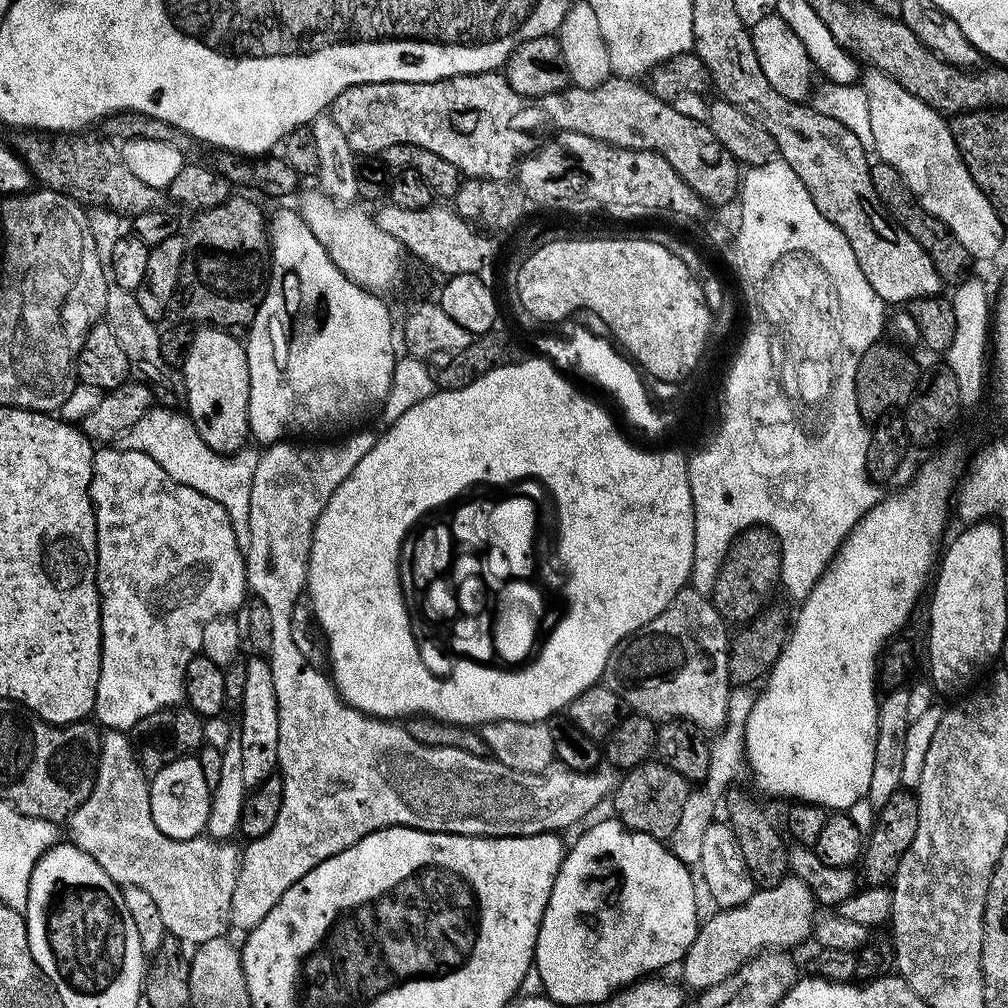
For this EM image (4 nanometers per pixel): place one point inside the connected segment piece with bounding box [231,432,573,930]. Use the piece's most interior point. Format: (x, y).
(346, 774)

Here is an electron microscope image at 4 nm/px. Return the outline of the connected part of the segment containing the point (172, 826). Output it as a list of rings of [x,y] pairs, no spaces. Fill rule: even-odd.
[[[192,754],[181,756],[151,777],[150,783],[150,810],[157,830],[171,839],[195,841],[207,826],[212,798],[212,789],[202,774],[199,759]]]

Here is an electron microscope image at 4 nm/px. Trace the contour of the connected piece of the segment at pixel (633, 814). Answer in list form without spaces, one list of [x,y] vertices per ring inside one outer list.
[[[659,762],[640,764],[637,768],[627,769],[623,773],[620,785],[615,785],[610,803],[615,819],[634,832],[650,834],[654,839],[664,842],[674,834],[681,821],[682,808],[690,791],[690,781],[670,766]]]

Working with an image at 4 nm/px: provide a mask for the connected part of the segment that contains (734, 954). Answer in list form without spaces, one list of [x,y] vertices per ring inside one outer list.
[[[788,874],[777,885],[757,889],[749,900],[736,908],[719,909],[697,929],[696,938],[680,963],[680,970],[685,982],[695,990],[703,990],[725,980],[737,969],[737,966],[754,956],[763,948],[792,950],[795,944],[813,935],[814,917],[817,915],[818,903],[815,894],[806,882],[797,876]]]

